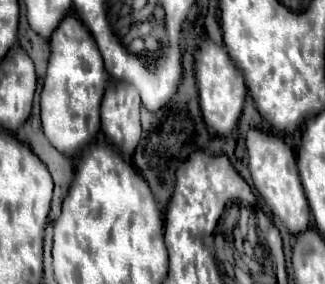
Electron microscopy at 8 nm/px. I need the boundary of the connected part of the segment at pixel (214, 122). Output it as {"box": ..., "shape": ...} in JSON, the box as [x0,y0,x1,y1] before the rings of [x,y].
{"box":[195,38,247,136],"shape":[[[203,38],[195,58],[195,78],[199,88],[199,106],[205,124],[217,136],[229,136],[239,122],[243,102],[247,96],[247,88],[243,86],[243,74],[239,74],[239,70],[235,70],[235,66],[227,62],[227,50],[223,50],[223,46],[215,46],[209,38]]]}

